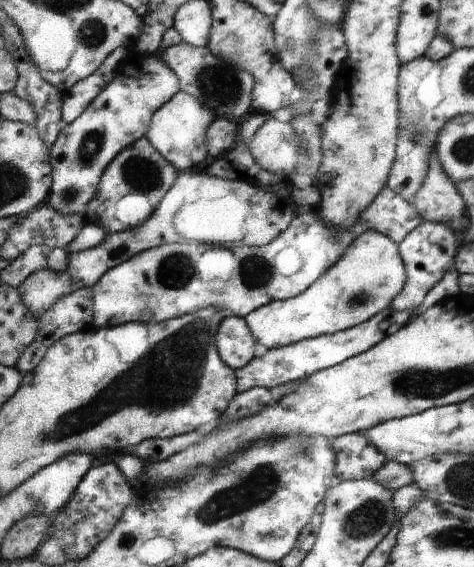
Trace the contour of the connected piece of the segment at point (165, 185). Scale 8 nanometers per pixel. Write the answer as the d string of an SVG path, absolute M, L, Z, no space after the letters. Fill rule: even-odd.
M147 136L140 139L138 143L132 144L130 148L123 149L120 157L114 157L110 165L112 169L108 169L108 173L104 173L104 181L100 181L100 193L96 193L96 201L92 201L92 205L87 205L85 218L87 223L100 223L101 227L108 227L112 231L124 230L120 223L112 223L112 213L120 197L140 189L146 197L150 197L150 203L158 207L160 200L167 195L177 180L176 169L151 144L151 141L148 141Z

